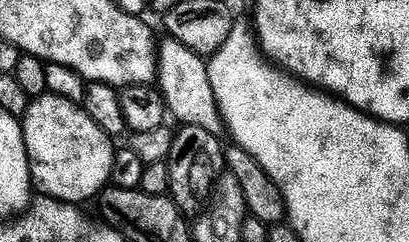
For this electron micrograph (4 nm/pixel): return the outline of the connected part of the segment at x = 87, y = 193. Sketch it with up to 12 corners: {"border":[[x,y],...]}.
{"border":[[34,97],[21,123],[36,193],[83,206],[116,145],[78,103]]}

